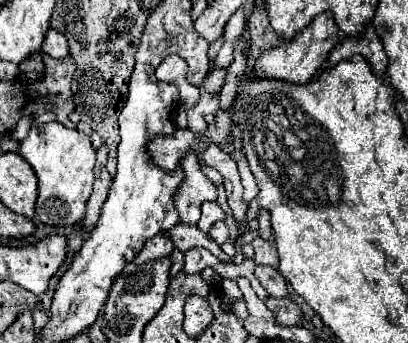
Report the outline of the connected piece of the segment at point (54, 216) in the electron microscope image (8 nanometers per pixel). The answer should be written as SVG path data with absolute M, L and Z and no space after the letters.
M48 122L28 132L28 136L20 142L20 156L38 176L38 220L50 226L70 226L80 222L86 214L86 200L90 198L94 184L94 148L90 138L76 128L66 128L60 122Z

